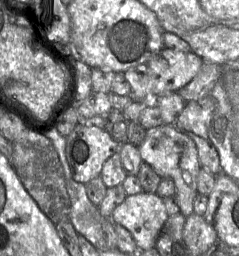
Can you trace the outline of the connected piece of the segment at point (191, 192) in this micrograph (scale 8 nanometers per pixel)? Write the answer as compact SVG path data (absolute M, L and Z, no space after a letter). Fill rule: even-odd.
M162 124L146 131L143 142L138 146L142 161L149 164L161 178L170 178L175 183L175 200L180 213L185 217L194 213L197 192L197 177L201 169L194 142L174 125Z

